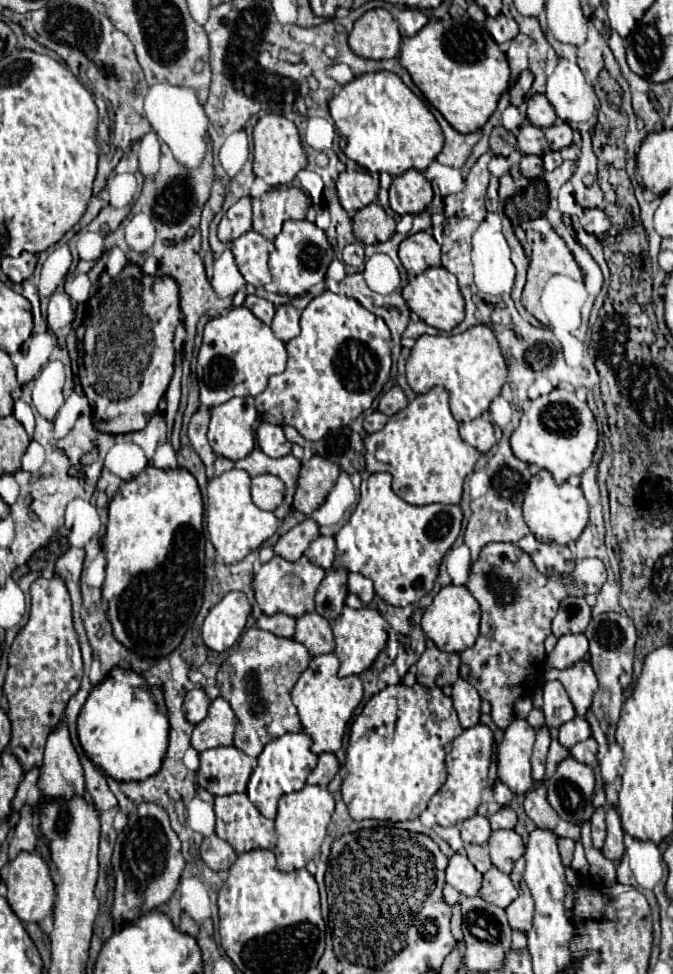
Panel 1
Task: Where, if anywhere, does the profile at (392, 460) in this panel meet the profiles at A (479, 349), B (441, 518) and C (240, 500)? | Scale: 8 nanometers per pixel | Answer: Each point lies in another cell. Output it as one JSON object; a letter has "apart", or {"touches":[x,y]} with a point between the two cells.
{"A":{"touches":[448,399]},"B":{"touches":[404,499]},"C":"apart"}

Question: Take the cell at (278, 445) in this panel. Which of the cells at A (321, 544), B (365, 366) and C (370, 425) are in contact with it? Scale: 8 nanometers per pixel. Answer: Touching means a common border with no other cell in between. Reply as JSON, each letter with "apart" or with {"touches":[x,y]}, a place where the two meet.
{"A":"apart","B":{"touches":[271,423]},"C":"apart"}

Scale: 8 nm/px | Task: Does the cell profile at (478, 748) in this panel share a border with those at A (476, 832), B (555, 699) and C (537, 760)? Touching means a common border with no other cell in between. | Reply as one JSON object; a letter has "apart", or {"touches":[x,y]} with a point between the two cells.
{"A":{"touches":[468,817]},"B":"apart","C":"apart"}

